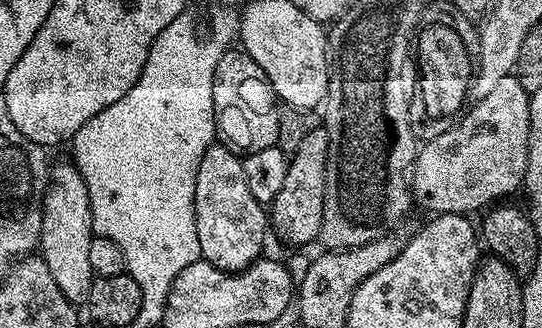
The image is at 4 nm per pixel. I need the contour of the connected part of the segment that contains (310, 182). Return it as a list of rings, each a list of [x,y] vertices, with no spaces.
[[[319,124],[300,143],[300,148],[289,155],[288,173],[284,175],[284,184],[276,196],[276,200],[269,203],[268,222],[274,230],[286,242],[291,242],[294,246],[306,246],[310,241],[315,241],[320,232],[320,224],[324,216],[324,196],[326,195],[326,169],[328,168],[328,132],[325,125]]]

